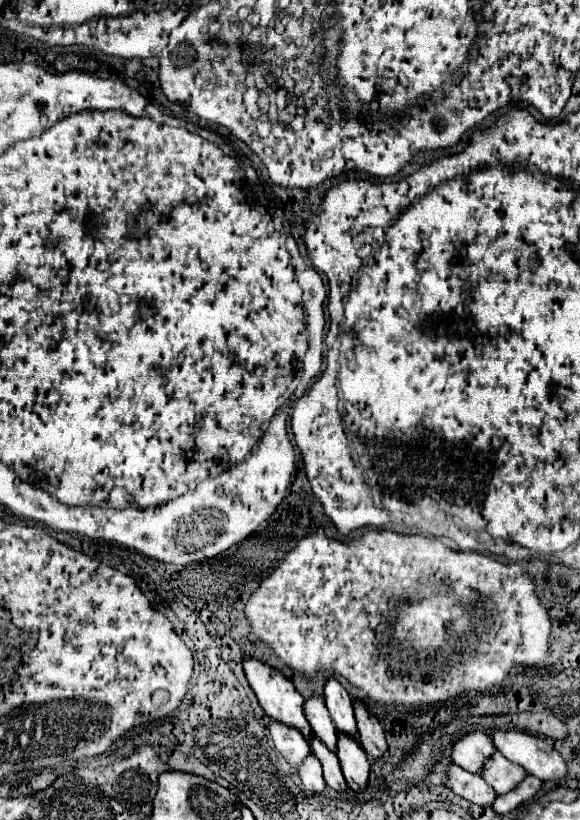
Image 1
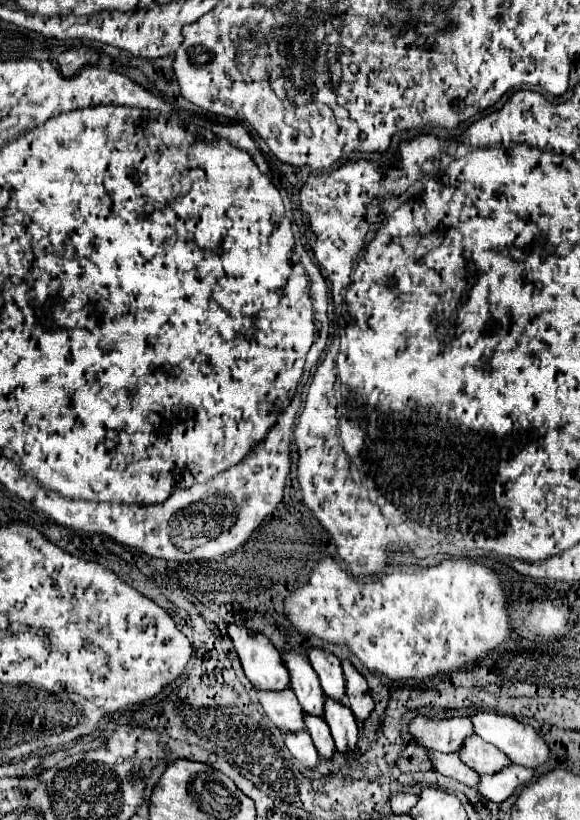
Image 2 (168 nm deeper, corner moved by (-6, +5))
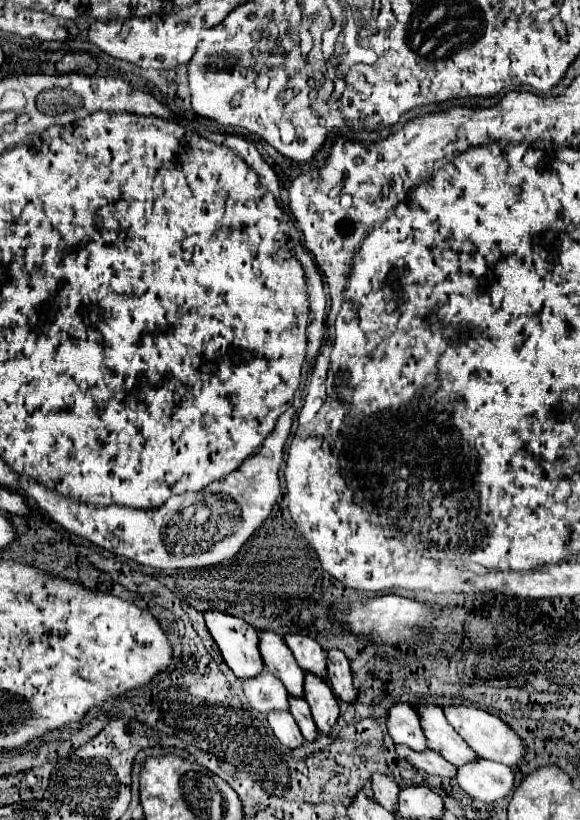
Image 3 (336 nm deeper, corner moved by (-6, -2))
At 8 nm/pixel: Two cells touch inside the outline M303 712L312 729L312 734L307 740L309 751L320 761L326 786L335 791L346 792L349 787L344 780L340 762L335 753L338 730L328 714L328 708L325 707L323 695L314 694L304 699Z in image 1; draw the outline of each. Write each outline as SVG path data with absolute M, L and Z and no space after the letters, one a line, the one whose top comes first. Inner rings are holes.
M314 694L304 699L303 712L312 734L316 735L329 751L336 752L338 730L328 714L328 708L325 707L323 695Z
M310 734L307 742L311 754L314 754L320 761L321 772L326 786L335 789L335 791L346 792L349 787L347 787L347 783L344 780L336 753L329 751L328 747L316 735Z

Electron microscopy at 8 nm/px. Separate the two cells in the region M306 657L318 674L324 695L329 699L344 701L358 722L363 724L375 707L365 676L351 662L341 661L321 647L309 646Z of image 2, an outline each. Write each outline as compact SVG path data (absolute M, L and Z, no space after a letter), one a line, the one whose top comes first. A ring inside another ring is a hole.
M311 646L307 649L306 657L308 657L315 673L318 674L324 695L329 699L344 701L346 679L344 678L341 660L326 649Z
M341 661L346 679L346 694L344 703L347 704L360 724L372 714L375 702L372 700L369 685L349 661Z

